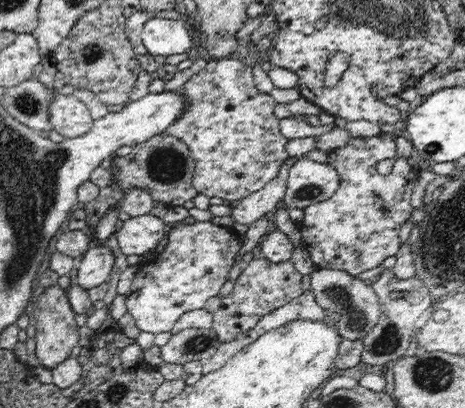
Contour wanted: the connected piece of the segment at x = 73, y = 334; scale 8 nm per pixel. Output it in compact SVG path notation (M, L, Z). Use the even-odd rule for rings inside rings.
M58 285L51 286L43 290L43 293L35 302L36 310L34 311L35 323L35 349L33 351L34 364L40 365L52 370L56 368L63 360L70 357L72 348L78 345L80 335L78 335L78 326L74 320L75 314L68 302L67 294L64 289Z

